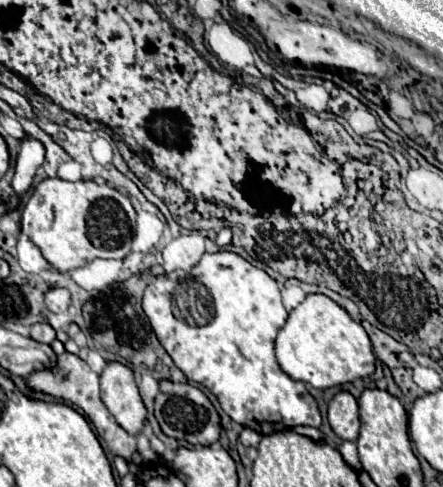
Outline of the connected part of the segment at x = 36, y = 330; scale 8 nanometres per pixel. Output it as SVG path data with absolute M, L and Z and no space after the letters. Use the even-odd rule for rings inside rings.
M34 324L30 328L30 338L34 338L36 342L50 344L56 338L56 332L54 332L54 328L50 324Z

